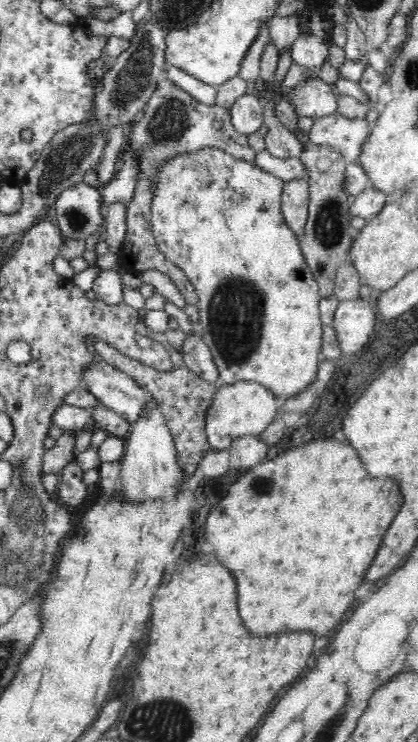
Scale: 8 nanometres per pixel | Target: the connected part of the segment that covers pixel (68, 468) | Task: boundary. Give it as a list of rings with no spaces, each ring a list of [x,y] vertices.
[[[75,460],[68,461],[59,470],[59,488],[56,498],[70,507],[83,504],[88,493],[88,487],[82,483],[83,470]]]

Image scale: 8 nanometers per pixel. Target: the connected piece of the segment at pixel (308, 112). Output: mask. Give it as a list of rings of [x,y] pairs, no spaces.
[[[314,69],[306,72],[306,78],[300,80],[288,93],[288,101],[298,117],[318,120],[336,113],[336,97],[333,85],[319,78]]]

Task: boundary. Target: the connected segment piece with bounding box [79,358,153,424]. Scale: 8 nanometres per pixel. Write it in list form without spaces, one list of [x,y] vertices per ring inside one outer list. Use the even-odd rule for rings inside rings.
[[[98,358],[81,368],[79,378],[100,406],[128,417],[130,424],[133,424],[143,404],[153,398],[150,392],[139,388],[125,372]]]

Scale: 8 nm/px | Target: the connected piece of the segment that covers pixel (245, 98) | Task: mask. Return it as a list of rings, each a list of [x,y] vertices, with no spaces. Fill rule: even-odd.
[[[250,92],[242,93],[229,108],[232,124],[241,134],[258,131],[263,124],[263,103],[261,98]]]

